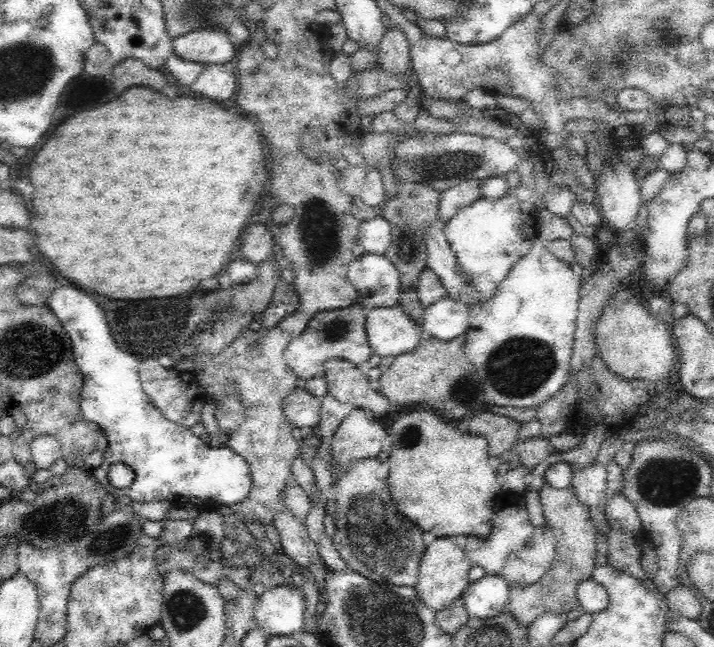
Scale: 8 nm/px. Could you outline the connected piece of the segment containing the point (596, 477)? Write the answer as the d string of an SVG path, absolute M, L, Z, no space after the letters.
M600 461L588 464L588 466L580 468L578 472L574 472L572 487L577 499L588 508L604 505L606 501L604 498L606 477L606 465L602 465Z

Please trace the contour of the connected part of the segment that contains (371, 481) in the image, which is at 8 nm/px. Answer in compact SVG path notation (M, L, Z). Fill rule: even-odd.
M376 457L356 461L337 477L333 477L337 491L336 509L333 514L336 531L332 540L334 547L346 561L347 569L359 572L374 582L413 587L418 580L419 564L427 547L422 541L424 531L398 511L398 505L390 495L388 472L388 464Z

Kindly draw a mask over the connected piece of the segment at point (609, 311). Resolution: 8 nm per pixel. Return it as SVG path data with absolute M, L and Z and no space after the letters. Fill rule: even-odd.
M628 288L618 290L606 304L594 326L594 338L598 354L606 363L606 366L614 374L626 380L661 380L664 376L672 374L679 365L675 342L670 329L670 321L662 321L653 317L650 313L648 314L648 310L640 304L640 300Z

